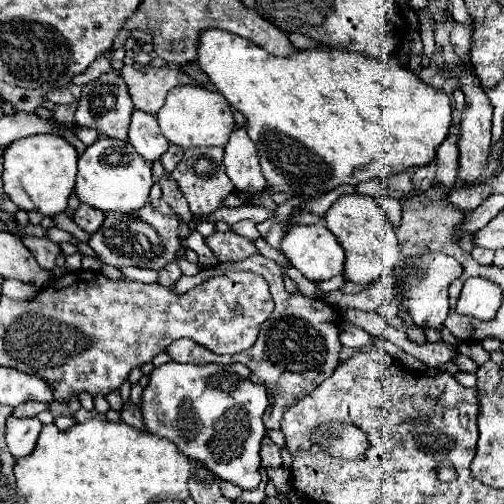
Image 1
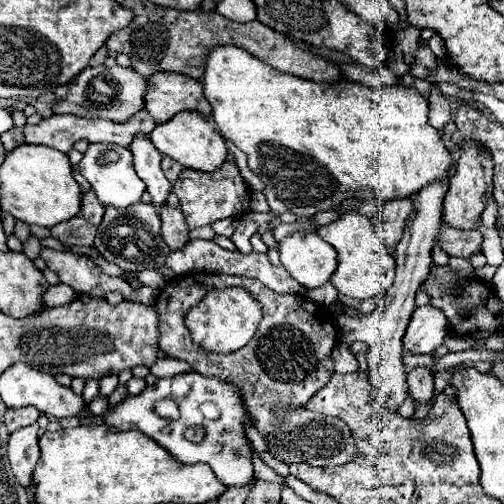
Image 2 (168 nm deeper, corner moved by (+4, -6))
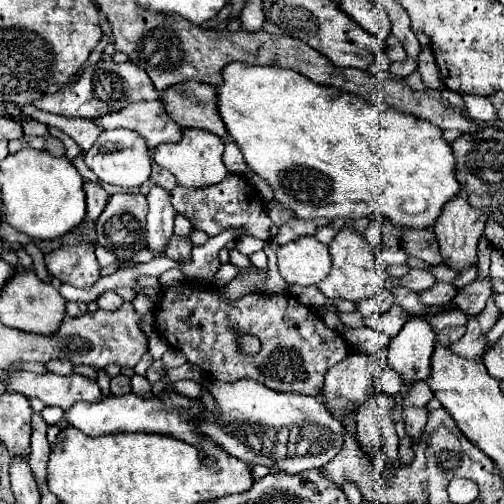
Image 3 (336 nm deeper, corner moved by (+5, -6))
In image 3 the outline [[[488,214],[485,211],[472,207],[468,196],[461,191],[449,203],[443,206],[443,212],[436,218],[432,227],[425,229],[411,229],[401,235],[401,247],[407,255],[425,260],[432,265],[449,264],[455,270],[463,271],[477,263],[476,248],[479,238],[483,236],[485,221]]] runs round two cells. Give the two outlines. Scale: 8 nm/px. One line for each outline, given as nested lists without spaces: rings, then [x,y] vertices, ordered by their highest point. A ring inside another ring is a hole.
[[[463,191],[458,193],[452,200],[449,200],[449,203],[443,206],[443,212],[432,225],[443,263],[449,264],[450,267],[459,271],[463,271],[464,268],[477,263],[476,248],[478,247],[479,238],[483,236],[487,219],[488,214],[472,207],[468,196],[465,196]]]
[[[432,227],[425,229],[411,229],[401,235],[401,247],[407,255],[425,260],[432,265],[443,264],[440,247]]]

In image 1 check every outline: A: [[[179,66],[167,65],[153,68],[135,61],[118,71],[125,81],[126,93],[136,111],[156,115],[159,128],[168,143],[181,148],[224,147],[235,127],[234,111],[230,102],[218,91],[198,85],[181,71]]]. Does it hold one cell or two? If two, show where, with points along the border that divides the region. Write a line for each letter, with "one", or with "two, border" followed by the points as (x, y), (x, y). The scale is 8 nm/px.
A: two, border (196, 83), (175, 85), (166, 94), (156, 114)

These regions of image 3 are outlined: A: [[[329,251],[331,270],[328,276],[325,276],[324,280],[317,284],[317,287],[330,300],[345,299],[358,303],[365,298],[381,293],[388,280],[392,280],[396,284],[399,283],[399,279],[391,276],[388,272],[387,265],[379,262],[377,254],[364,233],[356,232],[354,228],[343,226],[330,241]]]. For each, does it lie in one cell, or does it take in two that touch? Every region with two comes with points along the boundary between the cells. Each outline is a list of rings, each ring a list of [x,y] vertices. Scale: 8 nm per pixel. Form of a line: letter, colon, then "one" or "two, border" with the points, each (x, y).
A: one

